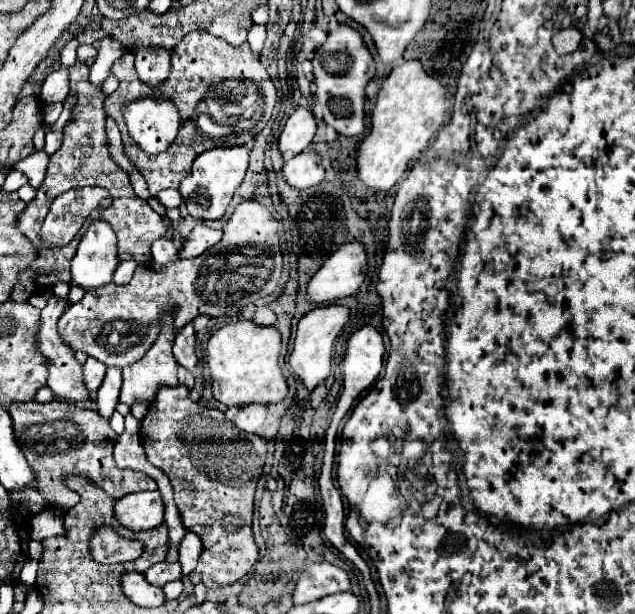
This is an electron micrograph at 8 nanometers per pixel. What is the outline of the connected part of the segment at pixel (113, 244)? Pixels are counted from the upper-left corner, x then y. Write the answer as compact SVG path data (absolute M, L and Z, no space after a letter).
M93 221L79 241L77 255L71 261L73 283L85 289L101 287L113 279L117 259L117 235L109 223Z

